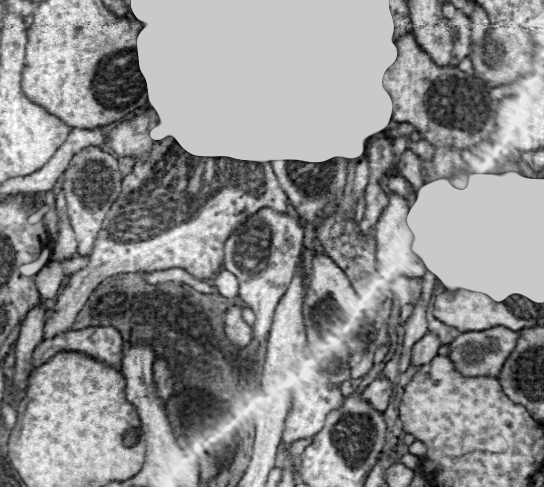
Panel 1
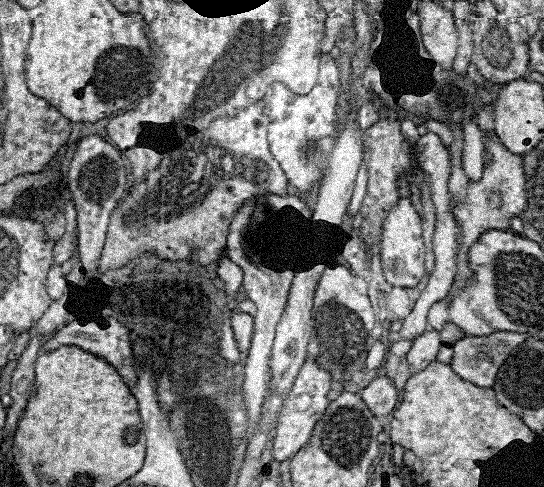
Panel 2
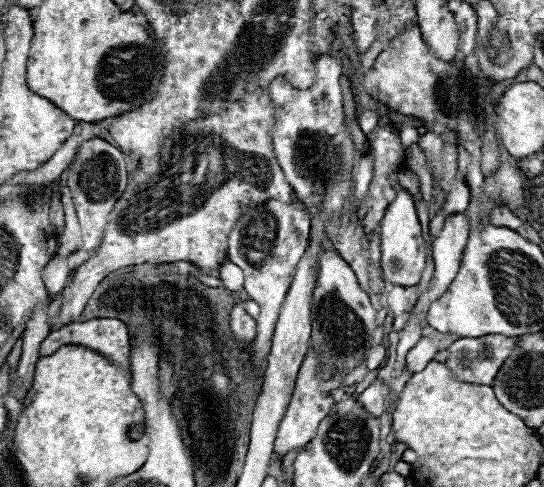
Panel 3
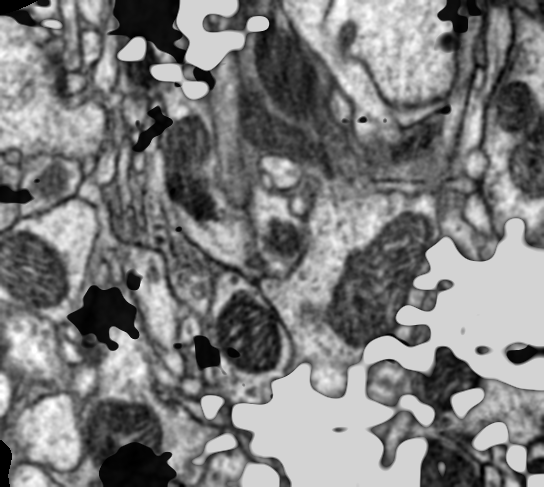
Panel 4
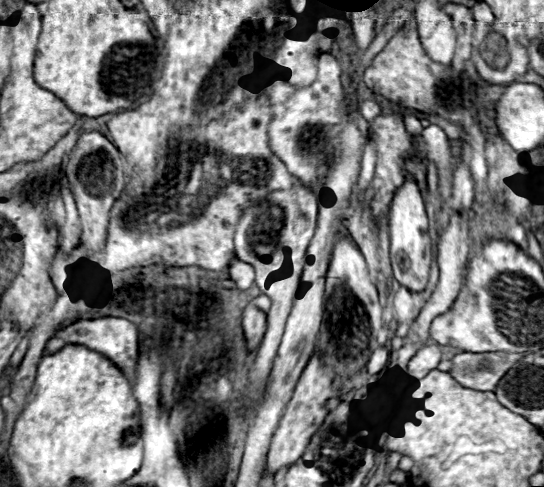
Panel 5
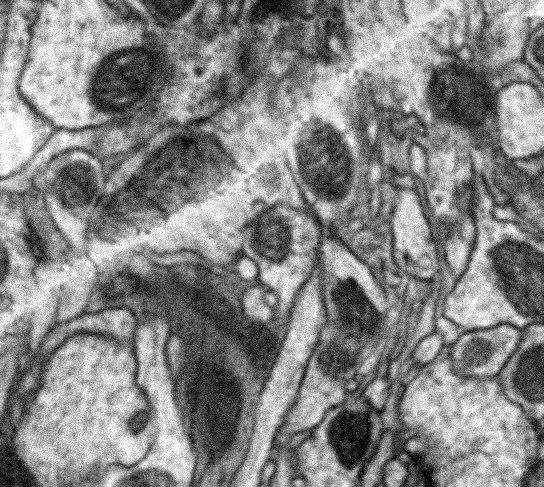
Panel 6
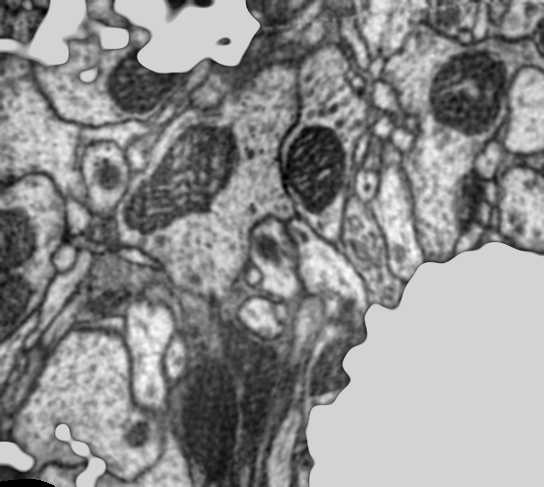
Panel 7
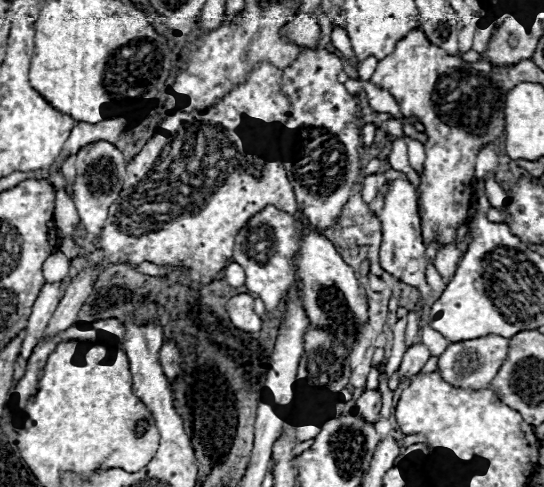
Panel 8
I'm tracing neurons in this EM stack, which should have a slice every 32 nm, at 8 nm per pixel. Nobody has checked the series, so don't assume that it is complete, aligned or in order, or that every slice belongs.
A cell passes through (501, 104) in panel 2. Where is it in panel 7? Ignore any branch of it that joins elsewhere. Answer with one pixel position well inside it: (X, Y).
(539, 114)

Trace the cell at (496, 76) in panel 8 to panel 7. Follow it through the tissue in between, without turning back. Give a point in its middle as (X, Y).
(462, 93)

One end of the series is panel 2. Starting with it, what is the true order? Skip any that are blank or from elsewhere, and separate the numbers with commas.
2, 5, 3, 1, 6, 8, 4, 7

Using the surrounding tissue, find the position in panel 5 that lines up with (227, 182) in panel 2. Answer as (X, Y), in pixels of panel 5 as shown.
(225, 190)

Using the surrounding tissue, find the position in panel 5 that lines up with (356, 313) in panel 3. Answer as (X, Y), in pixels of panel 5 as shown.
(364, 307)

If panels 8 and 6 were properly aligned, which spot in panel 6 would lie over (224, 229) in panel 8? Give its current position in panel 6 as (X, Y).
(233, 223)

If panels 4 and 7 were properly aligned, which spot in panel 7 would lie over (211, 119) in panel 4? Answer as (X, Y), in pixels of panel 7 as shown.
(301, 387)

